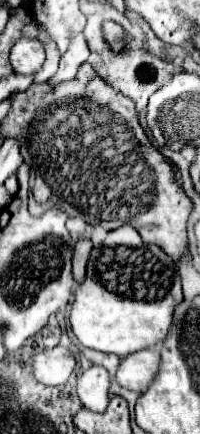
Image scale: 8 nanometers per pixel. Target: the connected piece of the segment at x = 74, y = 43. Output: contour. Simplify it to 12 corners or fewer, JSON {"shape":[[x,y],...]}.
{"shape":[[83,33],[71,37],[61,57],[61,71],[49,83],[73,79],[79,65],[89,57]]}

